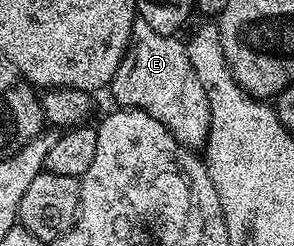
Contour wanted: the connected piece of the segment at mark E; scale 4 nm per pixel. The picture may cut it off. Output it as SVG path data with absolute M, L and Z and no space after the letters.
M136 18L131 30L131 45L121 65L117 65L117 73L109 84L110 91L120 108L133 107L149 113L149 117L157 117L181 145L199 149L206 144L211 124L209 97L205 97L201 77L197 77L193 65L189 65L187 45L182 38L157 33L157 29Z

